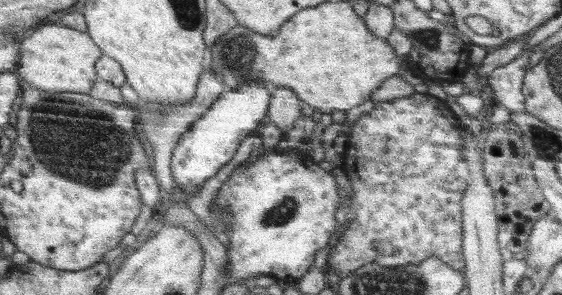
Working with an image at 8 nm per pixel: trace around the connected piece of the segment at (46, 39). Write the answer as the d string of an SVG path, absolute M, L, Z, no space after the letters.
M55 19L41 25L23 42L23 60L17 72L24 83L41 91L67 91L91 93L99 81L97 63L102 58L102 49L95 45L92 35L57 23Z

